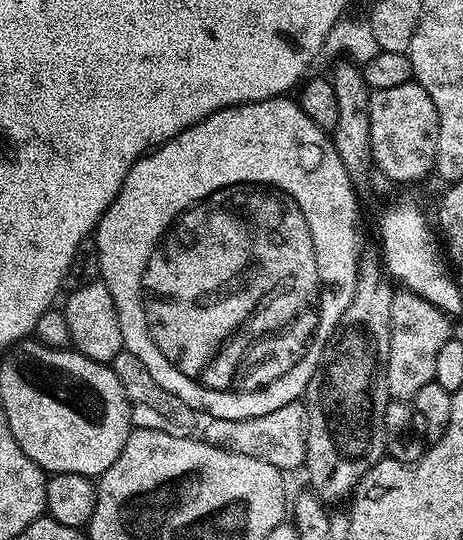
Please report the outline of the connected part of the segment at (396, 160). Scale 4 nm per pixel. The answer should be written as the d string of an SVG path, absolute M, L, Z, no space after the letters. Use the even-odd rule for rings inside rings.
M411 79L400 87L384 87L370 94L372 115L373 164L387 182L418 181L435 172L436 139L440 139L440 123L436 103L424 87Z

